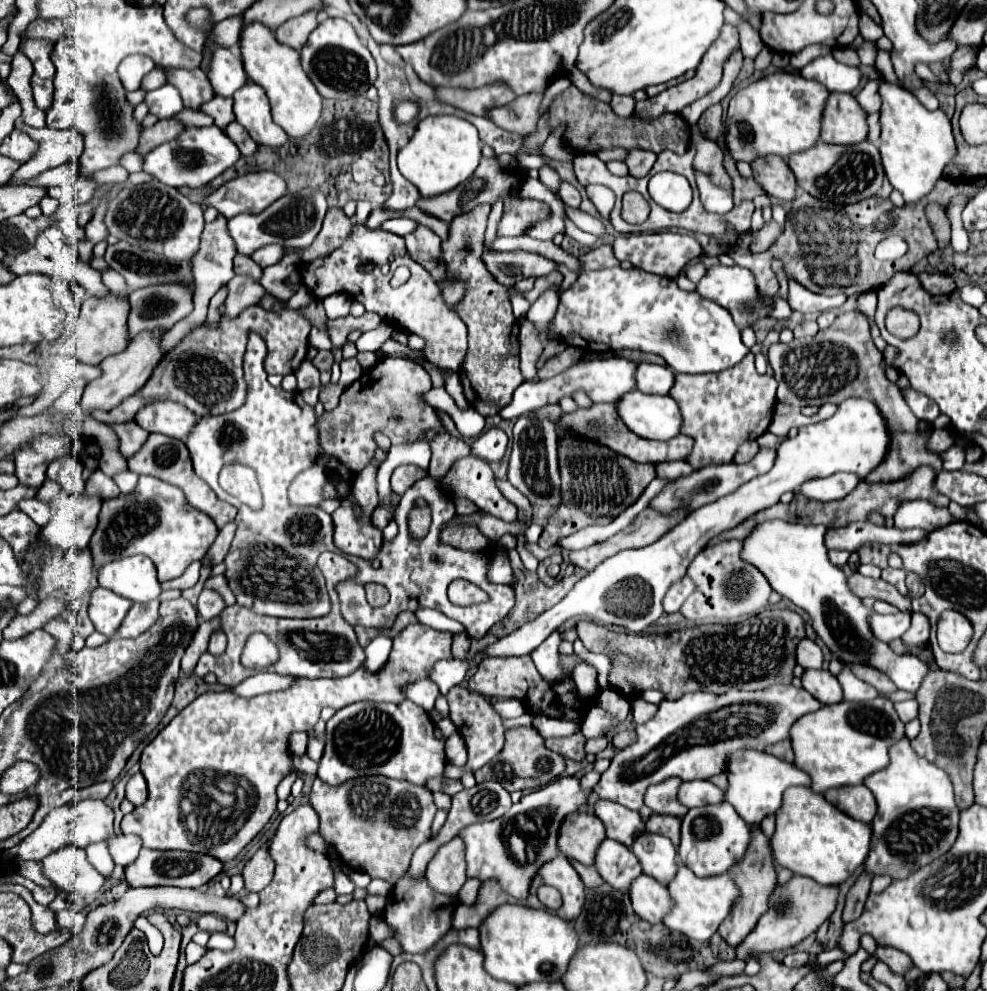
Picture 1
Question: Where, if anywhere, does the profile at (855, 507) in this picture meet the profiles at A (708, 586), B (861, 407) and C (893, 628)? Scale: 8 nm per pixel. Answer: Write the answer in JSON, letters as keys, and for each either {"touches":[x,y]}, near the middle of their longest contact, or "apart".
{"A":{"touches":[724,538]},"B":{"touches":[742,521]},"C":"apart"}

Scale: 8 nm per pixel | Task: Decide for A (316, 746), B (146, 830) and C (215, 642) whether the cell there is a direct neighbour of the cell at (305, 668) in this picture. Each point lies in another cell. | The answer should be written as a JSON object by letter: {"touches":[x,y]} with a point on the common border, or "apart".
{"A":"apart","B":{"touches":[328,678]},"C":{"touches":[226,644]}}

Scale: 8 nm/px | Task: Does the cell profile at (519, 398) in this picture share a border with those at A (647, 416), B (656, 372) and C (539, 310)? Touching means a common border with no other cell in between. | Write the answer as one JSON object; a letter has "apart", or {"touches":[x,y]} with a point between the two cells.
{"A":{"touches":[623,394]},"B":{"touches":[634,376]},"C":"apart"}

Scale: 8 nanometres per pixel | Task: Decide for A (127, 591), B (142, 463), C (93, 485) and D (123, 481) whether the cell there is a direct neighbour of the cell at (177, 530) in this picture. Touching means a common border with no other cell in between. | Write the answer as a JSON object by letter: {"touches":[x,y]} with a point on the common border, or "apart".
{"A":{"touches":[136,554]},"B":{"touches":[185,497]},"C":{"touches":[112,497]},"D":{"touches":[133,490]}}

